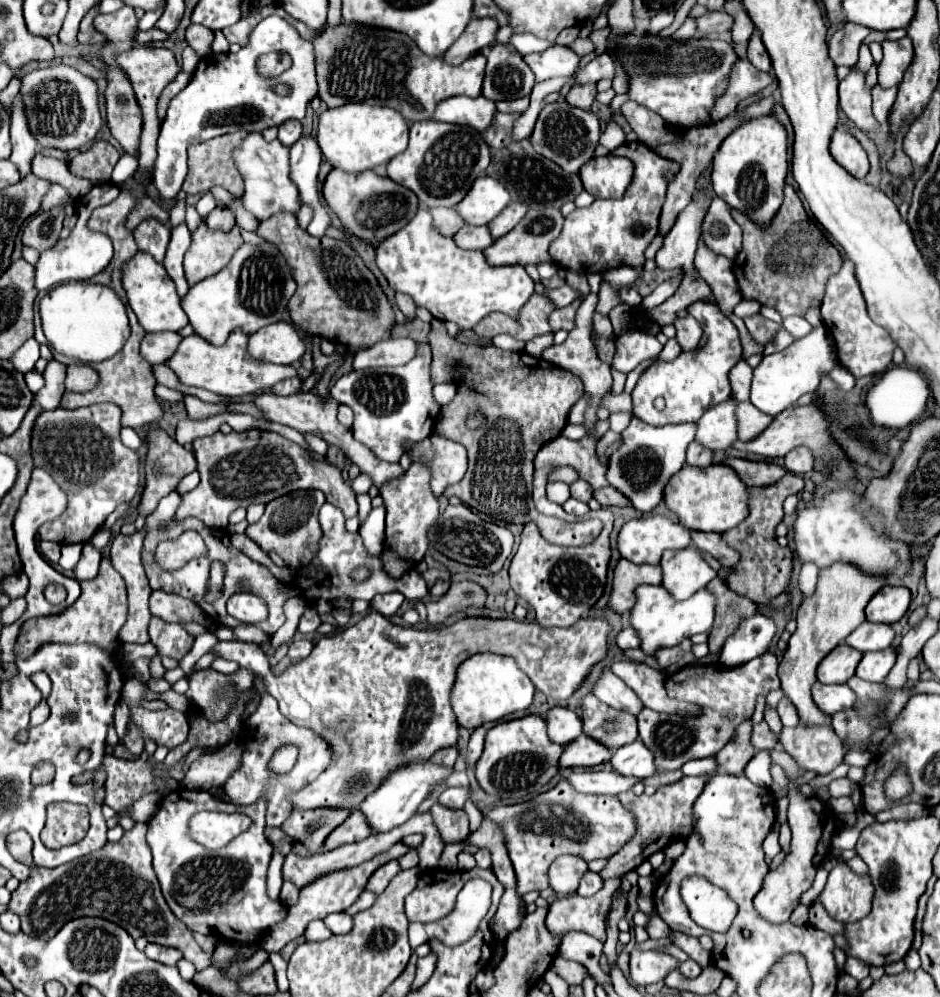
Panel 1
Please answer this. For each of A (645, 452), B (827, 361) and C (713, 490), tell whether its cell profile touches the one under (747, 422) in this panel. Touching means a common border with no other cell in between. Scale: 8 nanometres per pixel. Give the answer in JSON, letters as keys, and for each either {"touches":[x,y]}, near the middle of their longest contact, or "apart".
{"A":"apart","B":{"touches":[759,410]},"C":"apart"}

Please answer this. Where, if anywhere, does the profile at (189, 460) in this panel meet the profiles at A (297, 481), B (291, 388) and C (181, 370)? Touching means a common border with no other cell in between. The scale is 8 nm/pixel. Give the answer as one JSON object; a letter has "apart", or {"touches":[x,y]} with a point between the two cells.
{"A":{"touches":[196,460]},"B":"apart","C":"apart"}

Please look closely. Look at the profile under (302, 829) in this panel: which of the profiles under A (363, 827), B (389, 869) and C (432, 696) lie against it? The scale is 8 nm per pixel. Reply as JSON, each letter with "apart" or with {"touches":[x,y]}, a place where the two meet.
{"A":{"touches":[336,827]},"B":"apart","C":{"touches":[324,806]}}

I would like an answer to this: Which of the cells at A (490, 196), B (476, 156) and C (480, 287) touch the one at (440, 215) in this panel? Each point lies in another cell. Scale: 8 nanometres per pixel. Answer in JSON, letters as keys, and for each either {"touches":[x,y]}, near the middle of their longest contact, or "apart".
{"A":{"touches":[460,214]},"B":{"touches":[442,206]},"C":{"touches":[436,227]}}

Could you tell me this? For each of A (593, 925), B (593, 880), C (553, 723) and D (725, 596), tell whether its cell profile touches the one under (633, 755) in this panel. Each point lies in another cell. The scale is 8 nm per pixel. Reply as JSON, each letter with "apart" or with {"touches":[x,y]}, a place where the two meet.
{"A":"apart","B":"apart","C":"apart","D":"apart"}

